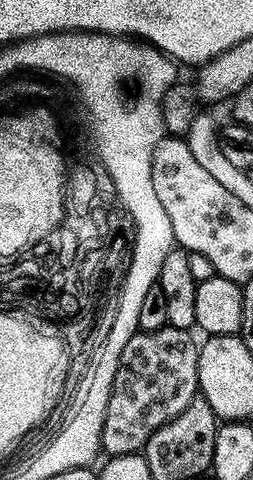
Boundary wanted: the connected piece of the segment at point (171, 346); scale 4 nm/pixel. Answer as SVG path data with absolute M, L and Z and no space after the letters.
M167 326L153 332L139 331L122 350L120 369L114 374L110 402L100 435L101 449L108 456L139 453L159 428L166 426L198 394L198 340L186 328Z

